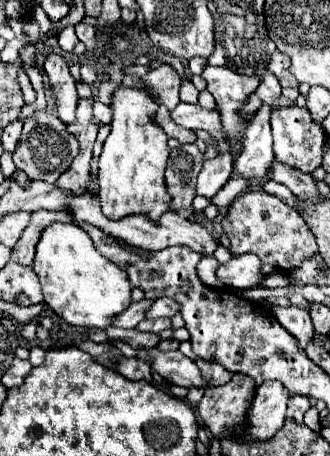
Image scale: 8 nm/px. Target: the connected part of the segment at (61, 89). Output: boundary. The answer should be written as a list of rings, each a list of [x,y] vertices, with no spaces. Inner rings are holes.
[[[47,54],[43,62],[45,74],[49,76],[51,88],[57,96],[57,112],[59,118],[65,124],[75,122],[75,110],[77,110],[77,88],[75,88],[75,78],[69,72],[69,64],[63,56],[59,54]]]

